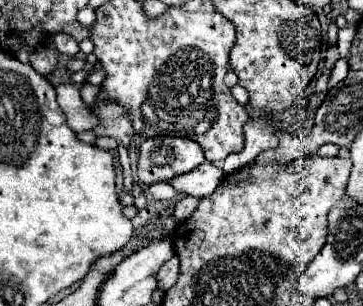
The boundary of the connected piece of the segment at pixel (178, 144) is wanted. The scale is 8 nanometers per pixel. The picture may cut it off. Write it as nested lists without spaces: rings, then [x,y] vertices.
[[[157,136],[141,142],[137,176],[143,184],[153,184],[159,180],[165,182],[173,176],[195,170],[203,162],[203,148],[189,138]]]

